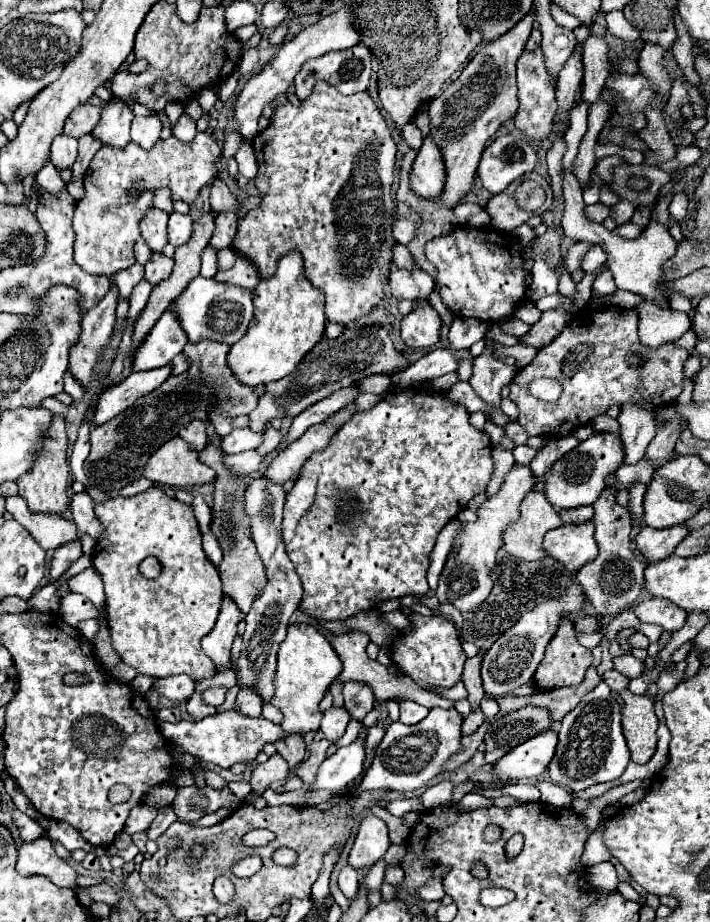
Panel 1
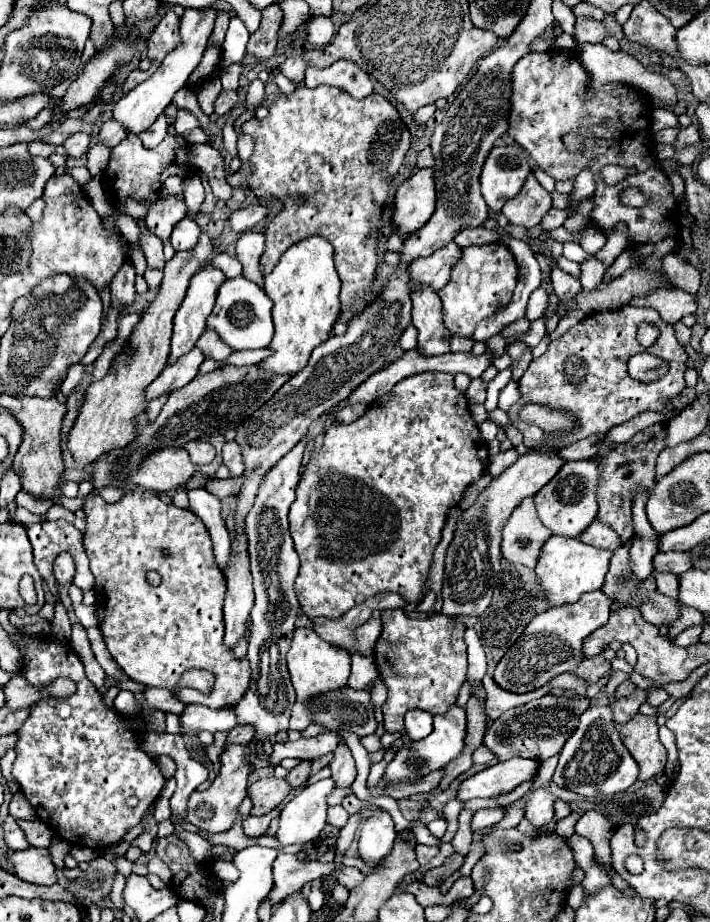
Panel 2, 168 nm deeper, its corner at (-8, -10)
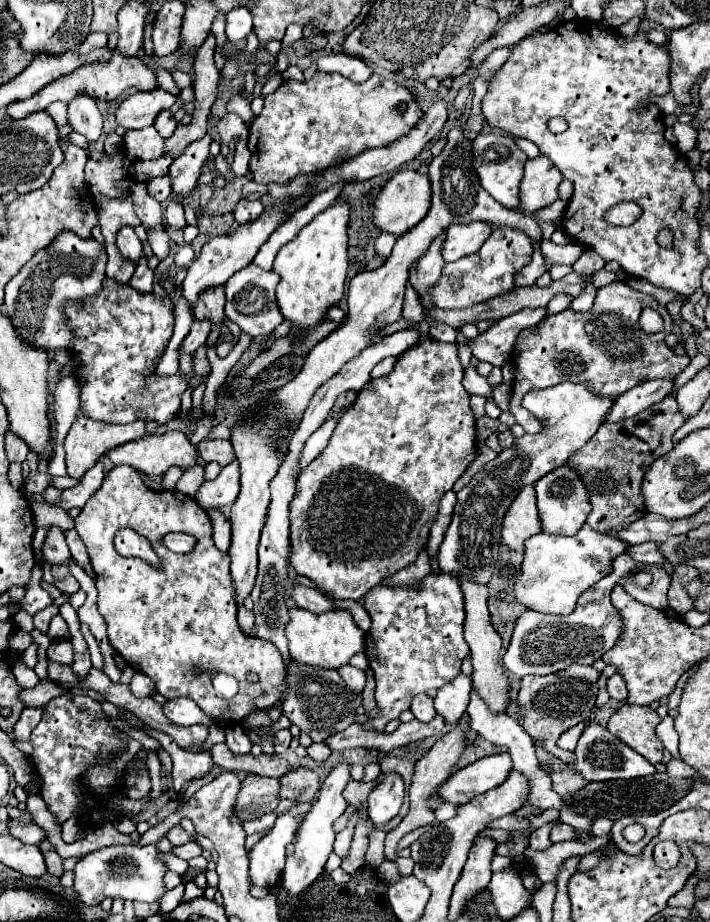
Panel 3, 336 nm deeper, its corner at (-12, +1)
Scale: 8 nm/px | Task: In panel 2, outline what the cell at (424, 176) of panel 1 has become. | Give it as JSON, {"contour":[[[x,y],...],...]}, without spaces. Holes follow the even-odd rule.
{"contour":[[[434,167],[420,169],[416,175],[406,179],[394,199],[394,223],[402,237],[420,229],[436,211],[436,183]]]}

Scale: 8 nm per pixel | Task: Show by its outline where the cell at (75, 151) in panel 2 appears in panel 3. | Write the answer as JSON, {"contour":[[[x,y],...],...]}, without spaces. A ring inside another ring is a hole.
{"contour":[[[78,94],[68,104],[68,122],[70,126],[84,134],[88,142],[96,142],[102,134],[102,114],[96,106],[94,98],[88,98],[88,94]]]}

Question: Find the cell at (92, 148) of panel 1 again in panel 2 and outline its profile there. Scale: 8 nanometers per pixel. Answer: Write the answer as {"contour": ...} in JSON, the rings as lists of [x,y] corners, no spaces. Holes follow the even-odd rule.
{"contour":[[[106,121],[98,133],[98,143],[106,147],[116,147],[126,137],[126,131],[116,121]]]}

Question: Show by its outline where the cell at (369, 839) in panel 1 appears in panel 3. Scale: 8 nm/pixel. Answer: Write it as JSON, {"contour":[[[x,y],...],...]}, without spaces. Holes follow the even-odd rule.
{"contour":[[[396,772],[382,774],[378,784],[374,786],[374,790],[368,796],[370,820],[374,824],[386,824],[388,820],[392,820],[402,806],[402,798],[404,798],[402,776]]]}

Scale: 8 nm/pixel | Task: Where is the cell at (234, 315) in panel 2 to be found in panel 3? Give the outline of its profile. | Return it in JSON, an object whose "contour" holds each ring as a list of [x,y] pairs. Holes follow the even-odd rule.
{"contour":[[[256,264],[246,266],[244,270],[236,272],[226,284],[226,316],[240,326],[246,334],[250,334],[254,340],[262,340],[268,332],[272,332],[278,324],[284,322],[284,316],[280,314],[278,302],[276,302],[276,284],[280,282],[280,276],[274,270],[262,270]]]}

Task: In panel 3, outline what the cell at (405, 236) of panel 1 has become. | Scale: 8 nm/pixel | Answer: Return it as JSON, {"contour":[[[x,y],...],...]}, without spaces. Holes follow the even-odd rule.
{"contour":[[[380,234],[376,244],[374,244],[374,250],[376,250],[376,256],[382,258],[382,260],[388,260],[388,256],[392,254],[392,246],[396,242],[396,236],[394,234]]]}

